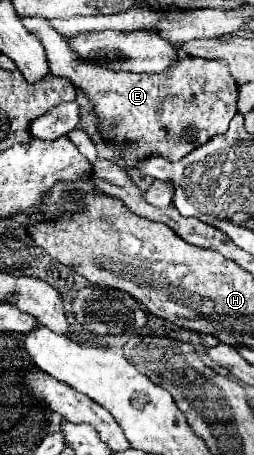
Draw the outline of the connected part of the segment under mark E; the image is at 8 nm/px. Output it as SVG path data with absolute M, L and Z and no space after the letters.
M20 17L22 25L26 27L28 33L36 35L38 41L42 43L48 59L48 69L58 75L58 77L68 77L78 89L84 89L92 103L96 105L96 115L100 123L100 133L106 139L116 139L116 141L134 141L138 147L132 153L126 153L124 165L128 169L136 167L136 159L152 153L160 153L172 161L182 159L190 151L194 151L198 145L204 145L208 139L214 135L228 131L230 119L238 113L236 111L236 97L238 97L238 83L232 77L228 63L222 59L202 59L202 57L186 57L172 67L172 71L162 71L162 73L124 73L124 71L108 71L106 67L96 67L96 63L90 63L86 59L80 59L76 51L72 51L68 39L60 33L56 33L50 27L48 19L40 17Z

